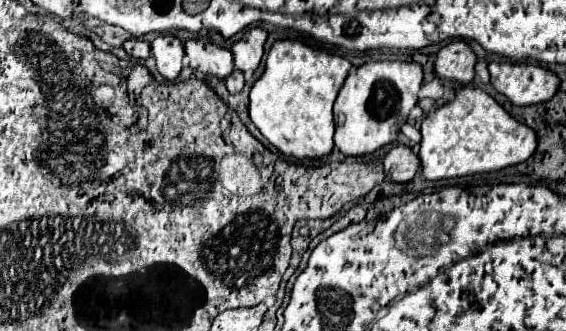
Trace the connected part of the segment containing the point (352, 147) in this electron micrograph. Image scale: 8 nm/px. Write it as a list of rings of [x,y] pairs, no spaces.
[[[366,62],[354,74],[348,74],[334,102],[336,134],[334,144],[346,156],[364,156],[392,144],[400,126],[418,102],[418,90],[424,72],[416,62]]]

